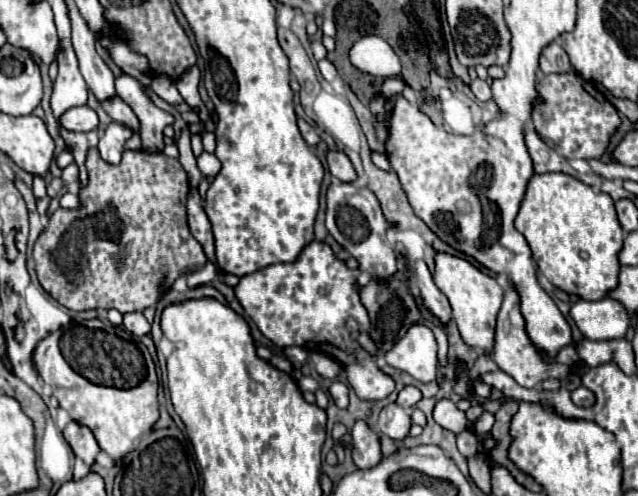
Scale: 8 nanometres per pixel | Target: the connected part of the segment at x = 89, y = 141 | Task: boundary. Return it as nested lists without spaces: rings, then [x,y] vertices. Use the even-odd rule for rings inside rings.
[[[60,124],[58,128],[60,128],[60,134],[62,134],[66,146],[68,146],[70,152],[74,154],[74,160],[76,160],[78,168],[80,168],[80,170],[86,168],[86,152],[98,144],[98,132],[96,130],[84,132],[84,134],[80,134],[80,132],[70,132],[70,130],[62,128],[62,124]]]

